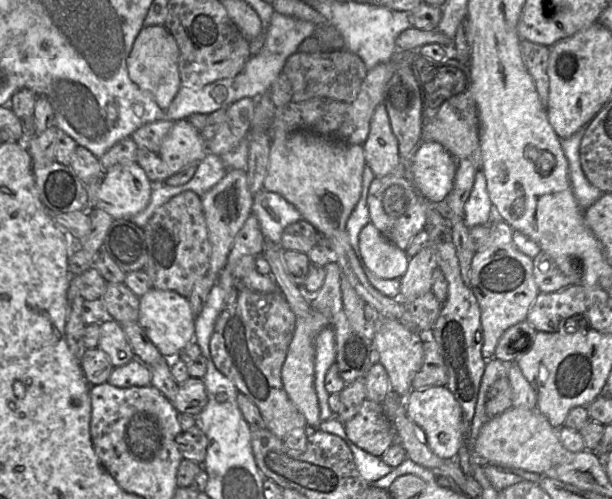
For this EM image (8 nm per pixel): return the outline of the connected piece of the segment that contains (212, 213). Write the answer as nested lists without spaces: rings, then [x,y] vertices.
[[[239,169],[228,170],[225,176],[201,197],[201,202],[211,244],[209,273],[219,277],[227,264],[237,233],[252,214],[254,195],[248,187],[247,172]]]

